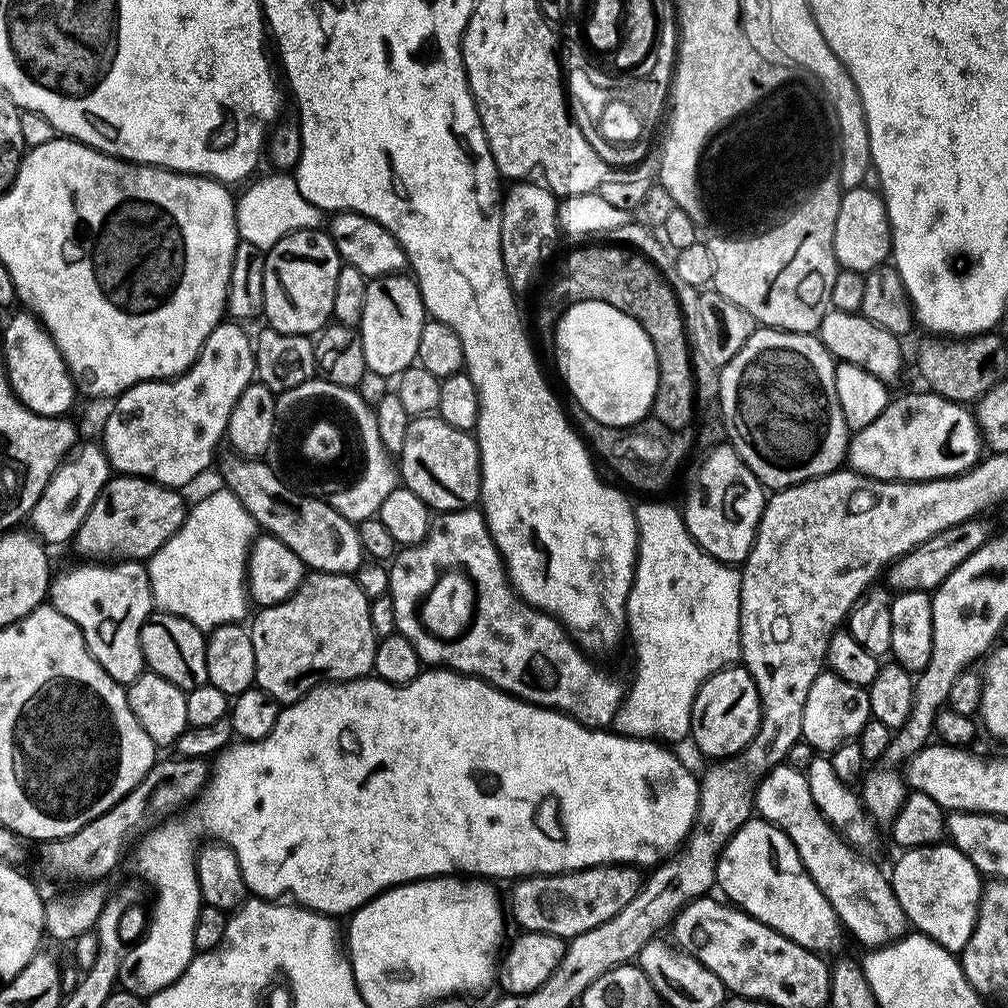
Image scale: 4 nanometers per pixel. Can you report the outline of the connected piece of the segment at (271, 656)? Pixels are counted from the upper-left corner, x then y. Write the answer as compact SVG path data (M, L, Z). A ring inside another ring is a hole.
M309 571L296 593L281 604L270 604L251 617L250 631L256 667L255 687L280 701L281 705L295 704L301 696L325 682L358 680L374 669L374 654L378 637L370 622L370 599L351 575L343 572Z

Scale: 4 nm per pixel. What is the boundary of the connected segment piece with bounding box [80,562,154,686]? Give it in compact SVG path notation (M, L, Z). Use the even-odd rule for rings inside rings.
M116 562L116 572L104 567L104 584L108 584L108 632L104 632L104 628L88 628L88 624L83 624L80 629L86 646L102 670L106 670L110 678L127 686L139 678L146 668L140 649L140 631L154 608L148 569L140 562L133 568L128 568L123 562Z

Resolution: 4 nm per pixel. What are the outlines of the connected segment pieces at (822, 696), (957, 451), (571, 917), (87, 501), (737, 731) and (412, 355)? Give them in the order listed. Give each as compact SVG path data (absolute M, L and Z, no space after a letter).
M826 670L815 680L809 696L806 697L802 738L815 751L830 754L848 741L859 737L868 719L871 719L871 712L867 689L848 683L836 673Z
M935 390L912 392L909 396L889 399L886 410L874 418L870 426L853 431L848 441L846 464L851 471L876 480L897 482L923 482L925 480L947 480L975 468L982 459L982 433L976 417L963 408L963 403L947 400Z
M600 864L597 868L579 868L576 872L554 872L526 876L515 881L512 888L510 914L525 932L545 932L569 941L594 926L602 926L618 910L622 910L643 888L641 869L630 864Z
M96 443L82 448L71 459L61 464L60 469L50 478L46 490L42 490L38 502L34 502L34 506L30 510L30 521L32 520L33 528L31 531L45 545L64 544L67 540L69 543L75 537L90 506L94 506L98 494L110 479L110 465L103 447Z
M726 666L721 672L714 673L710 679L705 680L704 685L698 690L696 701L692 707L692 730L690 733L691 743L696 743L696 748L704 756L712 756L708 758L732 758L743 752L744 747L755 738L756 732L760 729L760 695L754 686L754 678L748 673L747 668L743 666Z
M393 274L369 279L366 306L362 306L362 318L358 325L368 371L382 374L385 378L396 378L407 368L413 367L417 363L418 338L422 338L425 322L420 285L411 275Z

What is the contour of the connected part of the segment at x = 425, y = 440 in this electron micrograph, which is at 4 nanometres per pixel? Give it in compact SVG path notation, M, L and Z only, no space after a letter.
M436 414L431 416L417 416L409 419L408 429L406 430L406 442L402 442L402 450L398 453L398 476L402 481L403 487L408 488L414 494L418 494L418 498L422 498L422 502L428 505L429 509L435 510L437 513L457 512L459 508L475 505L480 498L480 450L476 443L475 435L450 426Z

